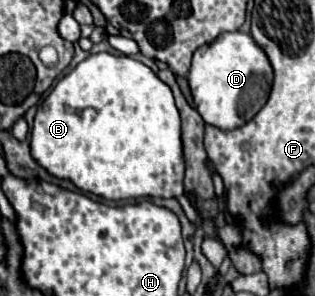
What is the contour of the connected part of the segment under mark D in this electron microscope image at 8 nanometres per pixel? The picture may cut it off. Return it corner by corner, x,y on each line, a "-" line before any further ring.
242,31
222,33
194,53
188,83
202,119
208,125
228,131
248,123
264,107
272,87
272,65
250,35

